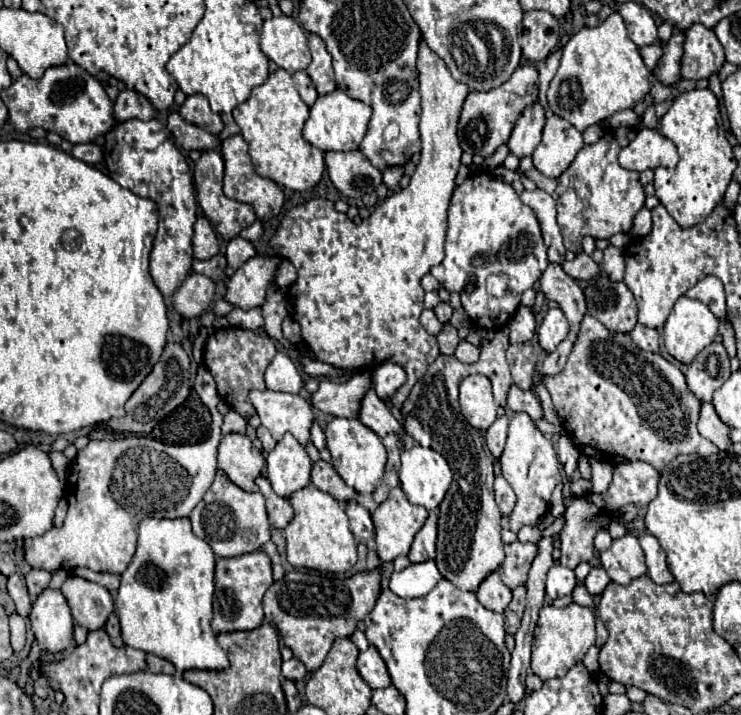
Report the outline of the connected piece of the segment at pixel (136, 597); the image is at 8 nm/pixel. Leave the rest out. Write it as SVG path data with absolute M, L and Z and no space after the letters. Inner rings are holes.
M145 518L139 524L139 540L137 552L121 574L119 594L115 598L115 614L121 622L123 642L131 648L143 650L147 654L157 654L175 664L179 672L185 670L225 670L229 668L229 660L225 650L217 644L217 638L209 626L213 618L211 602L213 602L213 580L215 580L215 556L205 540L199 540L191 532L189 518Z

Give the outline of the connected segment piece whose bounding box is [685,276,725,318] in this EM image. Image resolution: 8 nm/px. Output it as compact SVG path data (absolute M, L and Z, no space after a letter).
M705 276L703 280L699 280L693 288L689 288L685 292L687 298L695 298L701 300L703 304L709 306L709 310L717 316L717 318L725 318L725 290L719 278L715 276Z

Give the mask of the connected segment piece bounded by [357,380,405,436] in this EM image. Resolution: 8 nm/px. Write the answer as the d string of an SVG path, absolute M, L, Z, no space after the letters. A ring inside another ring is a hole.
M371 380L369 390L365 392L365 396L361 400L361 408L359 408L359 416L357 418L367 428L371 428L377 436L385 436L389 432L405 432L401 422L389 412L385 402L377 396L373 380Z

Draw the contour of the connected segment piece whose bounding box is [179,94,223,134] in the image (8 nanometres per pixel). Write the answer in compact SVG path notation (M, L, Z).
M203 94L187 96L187 100L179 108L179 114L183 116L183 120L187 120L211 134L219 134L223 130L223 122L221 122L219 114L211 112L209 100Z

